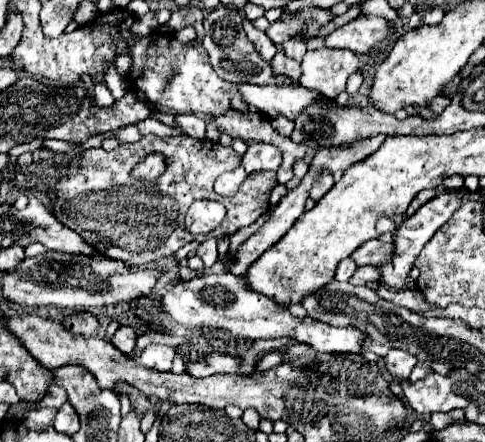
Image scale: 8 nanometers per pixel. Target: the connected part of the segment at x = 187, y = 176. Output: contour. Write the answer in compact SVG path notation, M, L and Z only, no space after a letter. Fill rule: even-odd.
M143 136L139 142L119 144L111 152L105 152L103 148L91 148L75 154L65 178L59 178L51 188L39 182L35 190L53 194L53 216L65 228L77 232L83 240L87 240L87 244L95 246L95 250L99 250L101 254L113 260L121 260L129 266L143 266L163 256L173 256L181 246L185 246L191 240L201 242L201 236L193 236L185 230L183 220L185 220L187 208L191 206L193 200L199 200L199 198L217 200L213 182L217 180L219 174L236 169L240 163L241 157L231 147L221 146L209 140L195 140L191 136L167 138L167 140L157 136ZM151 152L161 152L165 156L165 162L167 162L165 172L155 182L135 182L135 178L131 178L131 170L135 162L141 162Z

